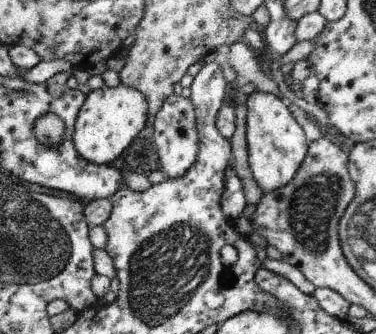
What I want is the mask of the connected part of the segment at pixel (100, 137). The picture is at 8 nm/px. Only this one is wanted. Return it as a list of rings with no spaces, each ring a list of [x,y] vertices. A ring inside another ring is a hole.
[[[121,84],[117,87],[104,86],[101,89],[91,90],[83,99],[75,117],[71,137],[73,149],[87,163],[109,165],[131,141],[135,140],[145,127],[145,121],[147,121],[147,103],[139,91]]]

